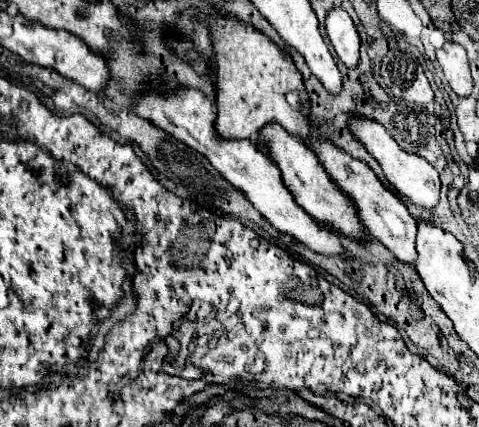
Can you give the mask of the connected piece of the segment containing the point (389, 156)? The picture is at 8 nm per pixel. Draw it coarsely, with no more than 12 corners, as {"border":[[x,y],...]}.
{"border":[[350,115],[348,129],[388,183],[426,209],[440,199],[438,171],[402,151],[378,121]]}

